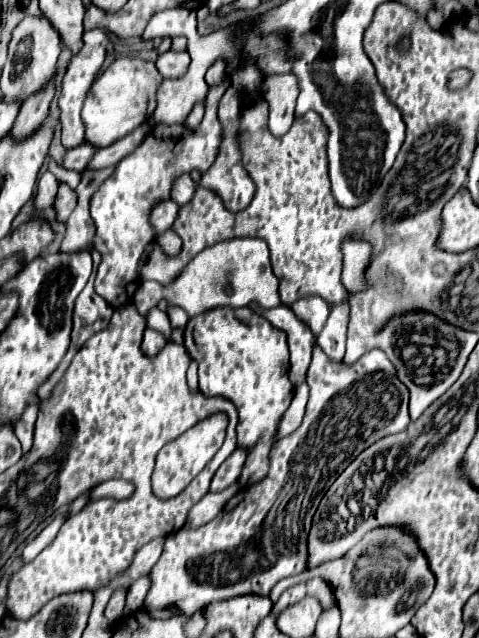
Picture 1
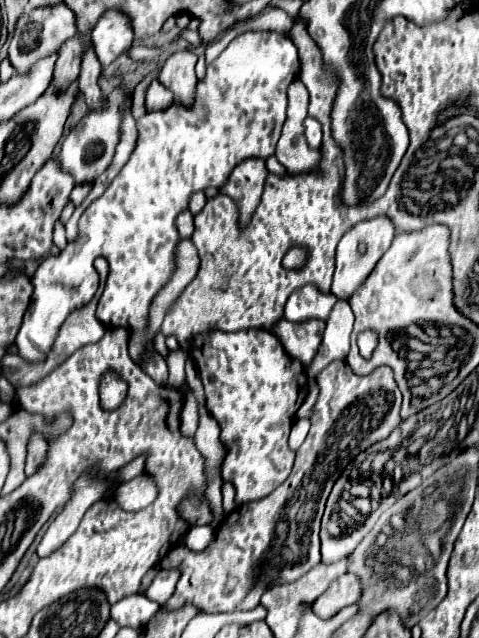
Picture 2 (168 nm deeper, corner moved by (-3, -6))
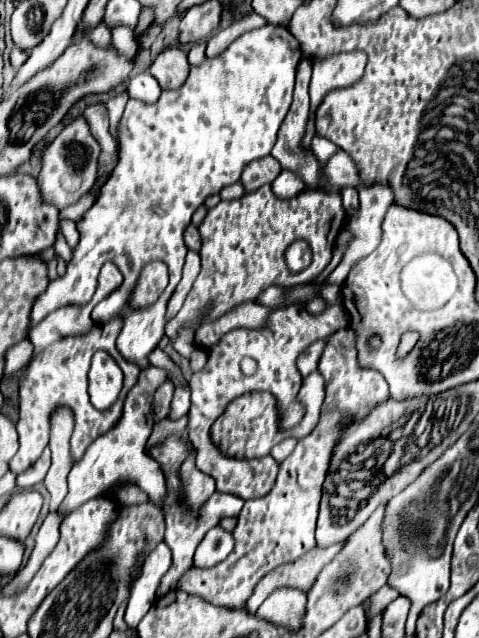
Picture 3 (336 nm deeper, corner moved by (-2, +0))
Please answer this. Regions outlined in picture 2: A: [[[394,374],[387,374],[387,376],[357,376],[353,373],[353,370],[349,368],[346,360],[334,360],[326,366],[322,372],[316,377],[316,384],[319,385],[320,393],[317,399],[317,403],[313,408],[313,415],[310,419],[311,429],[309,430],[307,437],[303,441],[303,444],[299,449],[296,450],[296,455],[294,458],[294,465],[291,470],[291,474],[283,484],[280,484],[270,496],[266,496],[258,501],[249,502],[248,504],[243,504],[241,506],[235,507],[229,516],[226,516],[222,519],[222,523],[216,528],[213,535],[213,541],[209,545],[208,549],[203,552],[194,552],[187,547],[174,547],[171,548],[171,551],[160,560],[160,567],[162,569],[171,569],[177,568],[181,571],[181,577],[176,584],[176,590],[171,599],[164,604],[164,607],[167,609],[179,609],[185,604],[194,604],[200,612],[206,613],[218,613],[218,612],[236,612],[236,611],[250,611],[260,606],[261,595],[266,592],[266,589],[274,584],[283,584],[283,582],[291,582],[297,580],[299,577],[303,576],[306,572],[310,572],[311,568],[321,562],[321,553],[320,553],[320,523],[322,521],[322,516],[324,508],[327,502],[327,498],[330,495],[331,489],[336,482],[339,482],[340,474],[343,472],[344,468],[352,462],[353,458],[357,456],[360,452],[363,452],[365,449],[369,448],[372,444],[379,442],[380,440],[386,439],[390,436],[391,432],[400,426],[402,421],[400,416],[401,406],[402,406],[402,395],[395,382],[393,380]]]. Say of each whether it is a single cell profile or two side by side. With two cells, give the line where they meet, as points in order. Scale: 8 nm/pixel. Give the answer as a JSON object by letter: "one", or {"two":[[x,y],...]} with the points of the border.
{"A":"one"}

